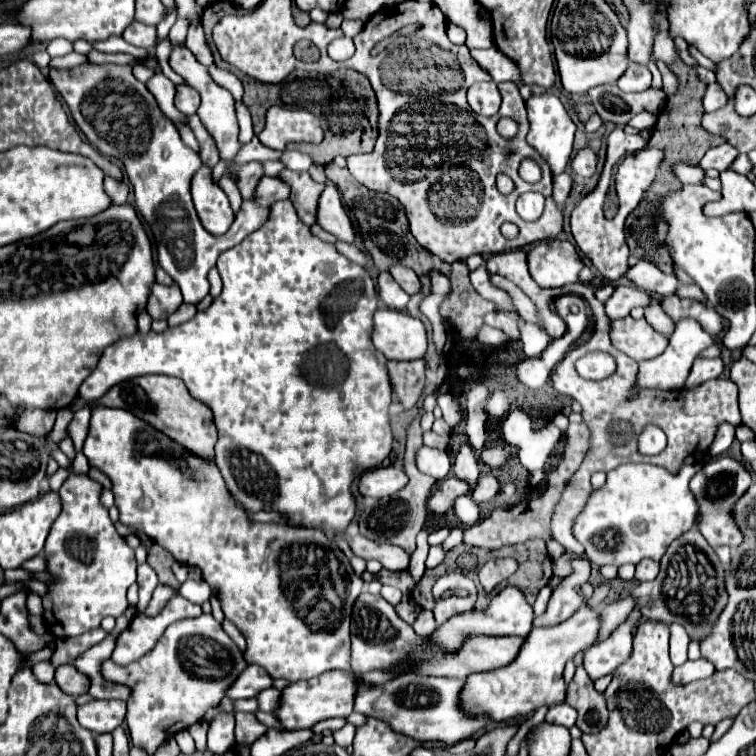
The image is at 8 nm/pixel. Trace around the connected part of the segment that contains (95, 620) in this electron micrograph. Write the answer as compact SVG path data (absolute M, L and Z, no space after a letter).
M70 475L58 491L62 513L54 521L42 551L46 573L52 577L46 581L48 591L42 597L42 617L46 631L56 639L78 637L96 629L106 615L120 617L128 607L126 591L136 583L134 551L114 529L108 509L100 505L100 489L102 485L88 475Z

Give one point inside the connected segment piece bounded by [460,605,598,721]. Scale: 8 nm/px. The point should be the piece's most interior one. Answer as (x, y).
(534, 678)

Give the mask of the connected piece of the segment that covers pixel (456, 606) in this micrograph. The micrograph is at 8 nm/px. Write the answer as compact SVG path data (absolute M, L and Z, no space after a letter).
M450 595L450 597L442 597L438 599L436 607L434 607L434 617L436 623L446 623L452 615L470 611L474 607L474 599L472 597L458 597L458 595Z

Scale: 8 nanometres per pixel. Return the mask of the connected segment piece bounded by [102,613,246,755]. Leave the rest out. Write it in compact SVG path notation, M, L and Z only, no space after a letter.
M202 613L196 619L182 619L180 623L172 623L172 627L168 627L168 631L164 631L160 643L156 643L152 653L148 653L138 663L120 667L112 661L104 661L102 675L110 683L122 683L132 691L132 697L128 697L128 701L126 701L128 703L126 723L128 723L130 739L134 745L144 747L152 755L162 741L166 741L168 737L186 729L188 725L200 721L208 707L218 705L224 697L224 691L230 687L230 683L236 679L236 675L244 667L246 667L246 661L242 659L242 653L232 643L232 639L224 633L222 625L212 615Z

